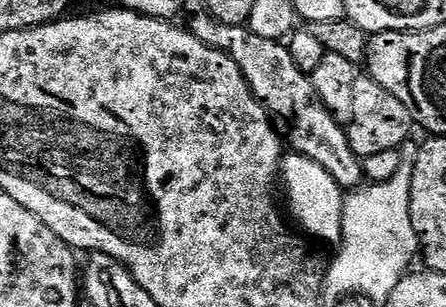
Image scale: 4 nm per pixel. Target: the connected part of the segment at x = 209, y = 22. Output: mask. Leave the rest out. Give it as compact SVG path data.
M214 16L195 17L189 24L194 33L207 45L225 46L226 52L239 64L255 97L267 108L272 118L288 121L295 133L303 136L302 152L311 157L331 175L340 189L354 191L364 184L363 165L359 162L356 146L342 124L319 102L317 87L313 87L310 76L293 63L290 48L282 40L274 41L258 36L246 24L228 25Z

